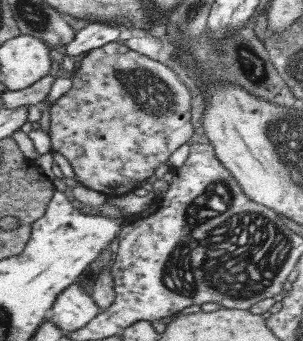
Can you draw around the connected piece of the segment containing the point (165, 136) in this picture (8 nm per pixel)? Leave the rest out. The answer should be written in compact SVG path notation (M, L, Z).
M115 41L102 45L97 49L92 49L84 54L77 63L77 69L70 76L73 80L73 87L58 101L55 101L51 109L49 109L49 119L51 120L49 121L51 124L50 141L52 151L61 153L71 164L77 183L81 183L81 185L91 190L101 192L108 198L118 198L126 195L126 193L134 192L134 190L138 189L138 184L141 181L152 180L155 169L161 163L166 163L171 153L179 149L181 145L187 144L193 137L194 129L191 124L192 96L190 95L190 89L179 79L173 69L163 65L163 60L155 61L137 51L129 49L121 41Z

